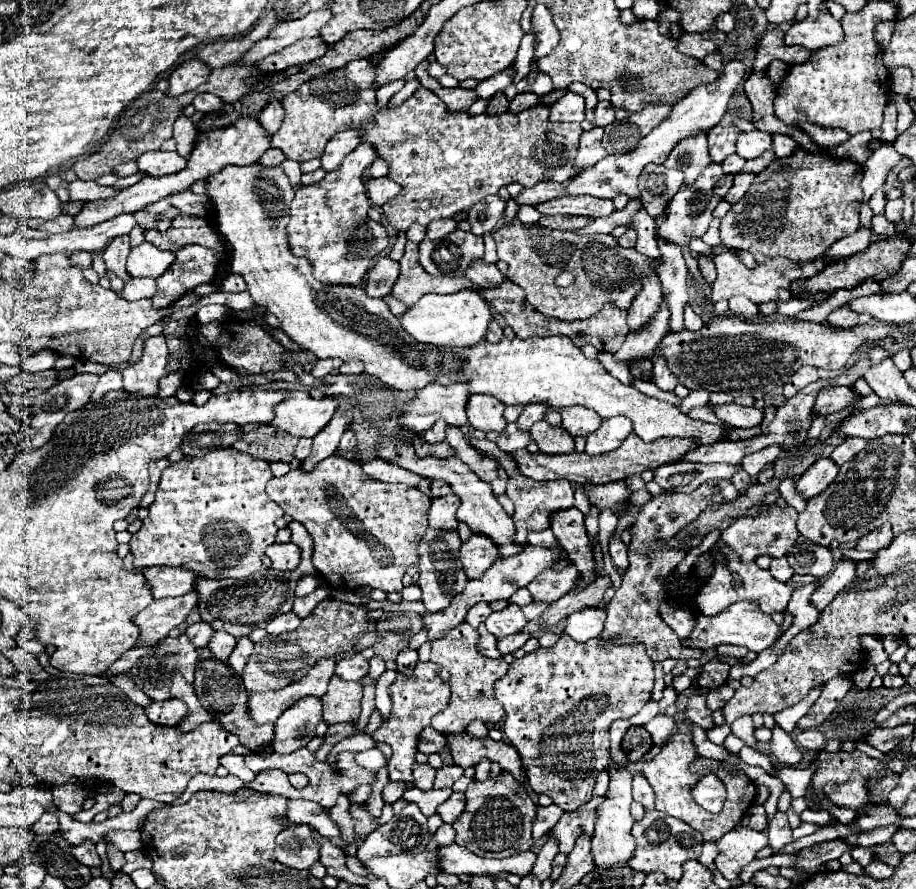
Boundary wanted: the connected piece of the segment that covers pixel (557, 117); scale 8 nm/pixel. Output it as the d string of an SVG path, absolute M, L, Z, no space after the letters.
M567 92L550 106L550 117L555 122L577 122L585 120L585 100L579 94Z

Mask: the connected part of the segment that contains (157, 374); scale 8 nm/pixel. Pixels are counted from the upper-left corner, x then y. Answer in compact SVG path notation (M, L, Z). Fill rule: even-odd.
M153 336L145 342L141 360L135 366L123 370L123 388L141 396L157 396L159 380L165 376L169 352L165 336Z

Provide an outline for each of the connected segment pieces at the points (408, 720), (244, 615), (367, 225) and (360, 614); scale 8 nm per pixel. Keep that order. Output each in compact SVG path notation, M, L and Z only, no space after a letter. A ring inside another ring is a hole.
M419 662L411 676L405 676L405 674L397 672L397 680L391 684L389 692L391 692L391 700L393 700L391 714L371 734L371 738L377 740L377 742L389 744L391 750L393 750L393 756L387 764L389 778L391 780L405 780L405 782L411 784L413 782L411 768L415 764L419 734L427 726L431 726L431 718L437 712L443 712L449 704L449 672L445 672L445 668L441 668L433 662Z
M292 521L288 524L288 528L291 530L291 541L301 550L301 564L293 572L281 572L279 576L269 576L269 578L261 576L257 580L255 578L253 580L201 578L195 590L199 592L197 608L203 622L207 622L213 630L225 630L227 634L241 638L241 636L247 636L255 628L265 628L267 620L291 610L293 600L295 600L291 584L299 582L307 574L315 574L315 568L312 564L313 541L305 527L297 521Z
M359 144L339 166L311 186L301 186L291 202L291 220L287 226L289 248L293 256L303 256L313 266L313 276L323 284L359 286L365 278L369 262L389 246L389 236L383 224L367 216L371 206L363 172L377 158L371 144Z
M333 598L321 600L313 612L301 620L299 628L283 634L269 634L255 644L253 654L243 670L243 684L247 692L269 692L281 690L293 680L299 680L309 672L319 660L325 658L349 658L365 648L371 648L377 640L377 622L369 618L369 608L365 604L349 604Z

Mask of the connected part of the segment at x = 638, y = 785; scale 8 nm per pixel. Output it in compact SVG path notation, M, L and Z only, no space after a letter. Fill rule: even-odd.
M637 774L633 778L633 800L639 802L645 812L649 810L655 810L655 802L653 802L653 788L649 786L649 782L645 780L643 774Z

